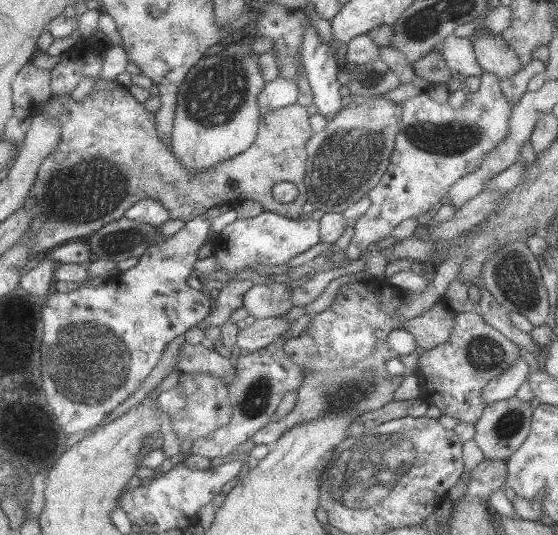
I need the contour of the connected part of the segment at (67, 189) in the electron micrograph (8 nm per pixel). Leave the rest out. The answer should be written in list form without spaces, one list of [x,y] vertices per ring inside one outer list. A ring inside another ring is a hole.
[[[113,83],[111,86],[102,86],[101,90],[90,90],[78,102],[73,101],[69,94],[63,94],[50,97],[42,105],[49,117],[58,119],[61,135],[56,148],[44,158],[31,195],[22,208],[34,213],[31,229],[24,236],[33,248],[33,256],[38,252],[48,253],[70,238],[94,233],[107,222],[122,218],[127,208],[142,199],[157,200],[167,210],[170,220],[184,222],[205,214],[214,204],[228,200],[254,200],[264,211],[296,220],[301,214],[302,204],[307,202],[306,186],[303,182],[307,157],[305,144],[313,132],[308,125],[306,109],[299,104],[277,108],[261,117],[256,136],[244,152],[206,170],[191,172],[187,172],[179,160],[172,156],[169,147],[158,140],[155,118],[144,109],[142,103],[134,100],[128,88]],[[279,182],[290,182],[298,188],[299,193],[293,201],[278,203],[272,199],[271,188]]]

